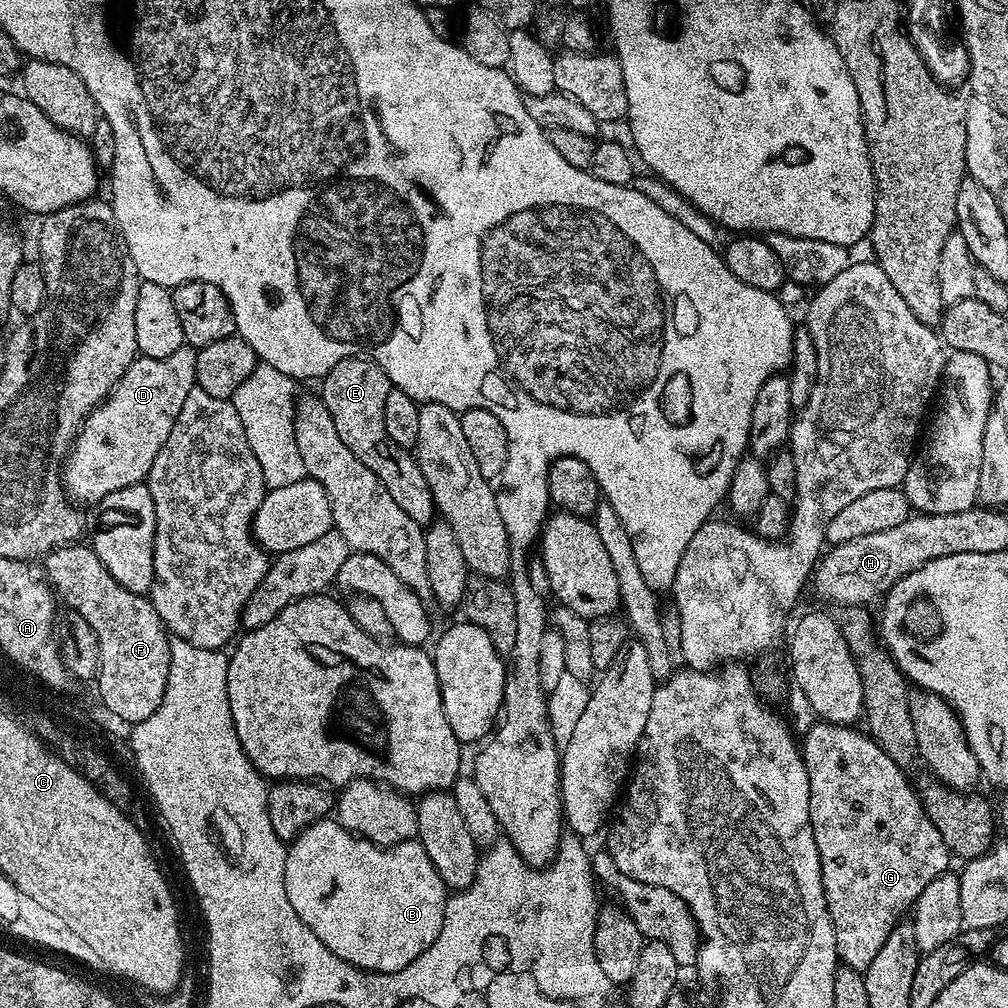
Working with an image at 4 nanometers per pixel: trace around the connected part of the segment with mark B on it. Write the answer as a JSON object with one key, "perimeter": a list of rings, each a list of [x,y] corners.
{"perimeter":[[[325,818],[312,824],[300,833],[295,840],[287,845],[288,857],[284,863],[284,885],[286,886],[286,898],[290,898],[290,906],[298,914],[298,918],[310,931],[338,958],[342,958],[347,964],[353,964],[355,968],[363,968],[366,972],[400,972],[414,958],[421,956],[428,947],[438,938],[442,930],[442,918],[444,917],[444,902],[446,899],[446,889],[438,870],[434,870],[434,862],[430,862],[430,854],[420,845],[419,839],[413,838],[404,840],[401,844],[394,844],[391,848],[381,848],[379,844],[372,844],[369,840],[362,840],[355,836],[353,832],[348,832],[335,819]]]}

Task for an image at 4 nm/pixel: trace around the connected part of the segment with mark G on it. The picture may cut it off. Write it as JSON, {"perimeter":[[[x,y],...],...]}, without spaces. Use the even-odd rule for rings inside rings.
{"perimeter":[[[816,722],[816,725],[805,734],[804,740],[802,736],[802,755],[810,782],[810,822],[812,823],[814,842],[818,846],[824,897],[828,903],[828,913],[832,916],[832,925],[836,928],[836,955],[843,967],[845,964],[846,967],[853,968],[857,974],[860,974],[868,969],[870,962],[874,962],[874,958],[880,953],[884,943],[888,941],[889,936],[893,935],[892,923],[895,922],[896,915],[904,911],[907,913],[915,905],[926,885],[934,877],[941,876],[944,872],[949,871],[950,853],[948,847],[942,842],[942,834],[938,834],[934,822],[927,817],[917,789],[915,787],[912,789],[911,782],[904,777],[905,769],[896,764],[894,758],[890,758],[890,754],[883,752],[871,736],[865,734],[861,729],[860,733],[858,729],[859,727],[846,724]]]}

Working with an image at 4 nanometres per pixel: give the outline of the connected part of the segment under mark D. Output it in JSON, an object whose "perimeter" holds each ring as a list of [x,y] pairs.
{"perimeter":[[[185,346],[170,354],[170,358],[140,356],[133,362],[117,382],[111,396],[84,421],[62,468],[62,480],[69,489],[72,487],[82,499],[88,500],[91,496],[103,498],[111,492],[147,481],[154,462],[161,459],[164,443],[170,438],[170,432],[182,414],[182,406],[190,390],[197,387],[197,353],[197,349]]]}

